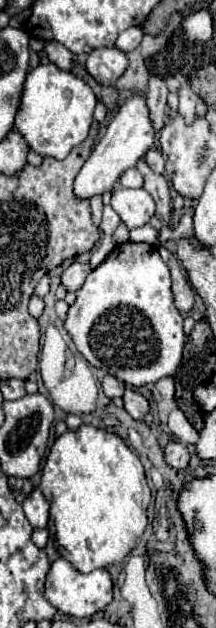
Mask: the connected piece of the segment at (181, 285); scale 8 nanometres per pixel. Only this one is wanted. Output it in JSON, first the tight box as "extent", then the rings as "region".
{"extent":[158,247,195,313],"region":[[[165,247],[158,249],[163,257],[163,261],[169,265],[169,271],[171,271],[171,281],[173,281],[173,297],[175,297],[175,305],[181,313],[187,313],[191,307],[193,307],[193,301],[195,301],[195,295],[193,295],[193,289],[191,285],[187,283],[183,271],[181,271],[181,265],[179,265],[179,259]]]}

